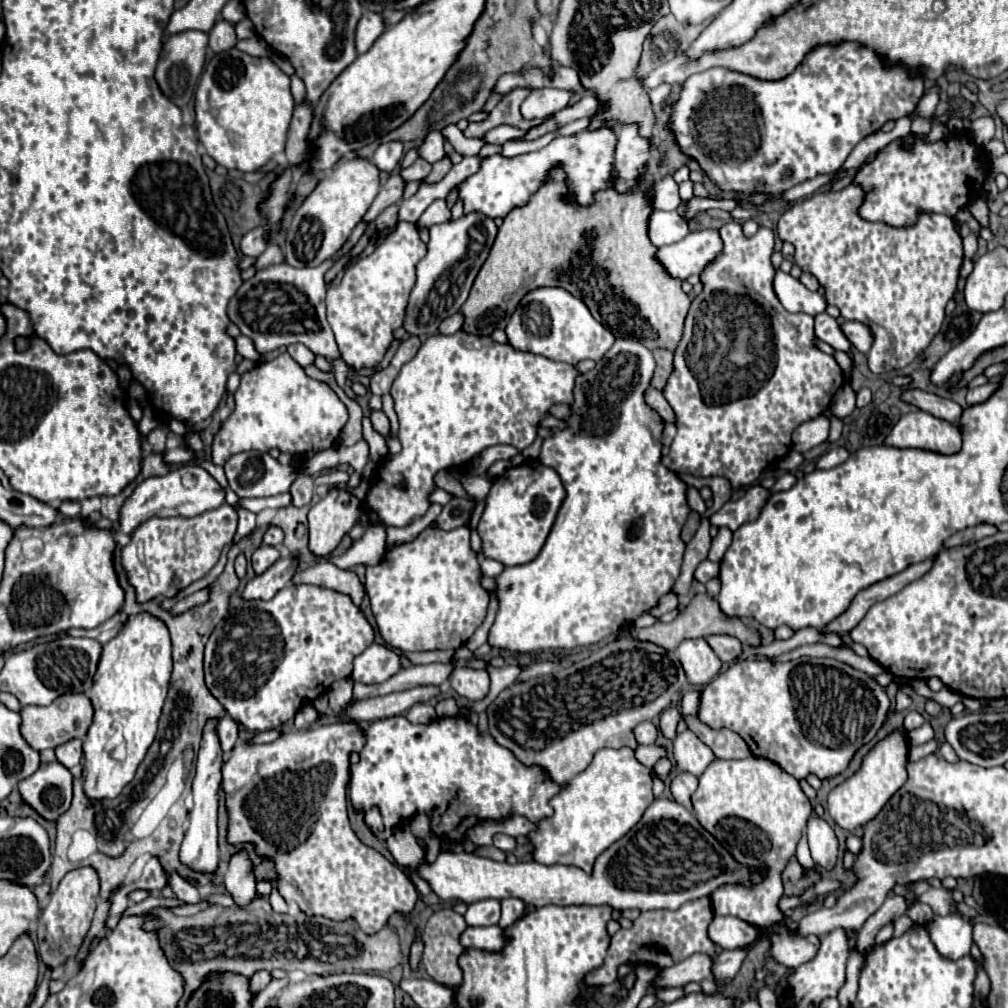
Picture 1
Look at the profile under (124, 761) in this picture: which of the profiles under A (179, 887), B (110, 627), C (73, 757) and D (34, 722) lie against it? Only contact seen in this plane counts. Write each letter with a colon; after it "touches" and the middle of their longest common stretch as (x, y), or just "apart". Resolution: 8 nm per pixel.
A: apart
B: touches (117, 633)
C: touches (82, 753)
D: touches (93, 714)

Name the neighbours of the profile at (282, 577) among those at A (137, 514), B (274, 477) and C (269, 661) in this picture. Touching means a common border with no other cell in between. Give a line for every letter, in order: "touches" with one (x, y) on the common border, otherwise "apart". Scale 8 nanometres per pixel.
A: apart
B: apart
C: touches (271, 597)

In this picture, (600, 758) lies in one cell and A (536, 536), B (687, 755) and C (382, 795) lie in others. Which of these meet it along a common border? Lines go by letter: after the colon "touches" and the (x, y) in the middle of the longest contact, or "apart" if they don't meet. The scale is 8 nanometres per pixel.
A: apart
B: apart
C: touches (551, 805)

